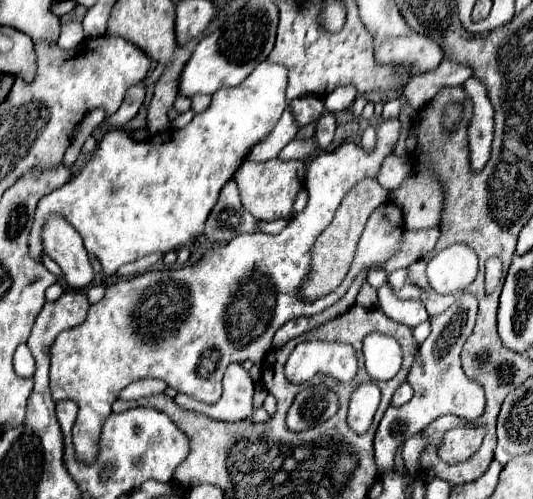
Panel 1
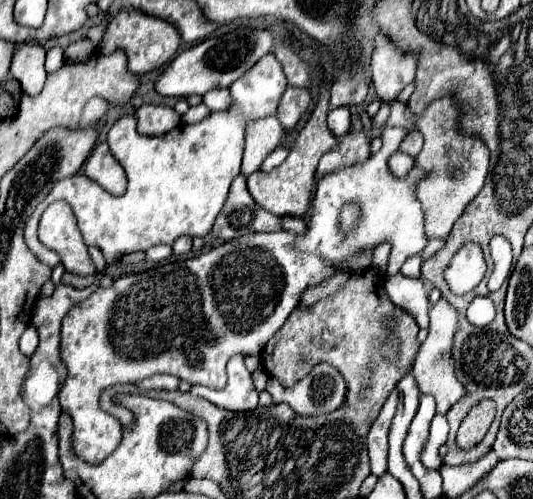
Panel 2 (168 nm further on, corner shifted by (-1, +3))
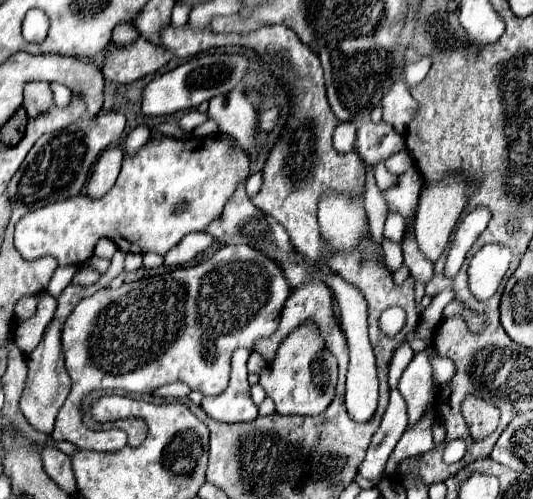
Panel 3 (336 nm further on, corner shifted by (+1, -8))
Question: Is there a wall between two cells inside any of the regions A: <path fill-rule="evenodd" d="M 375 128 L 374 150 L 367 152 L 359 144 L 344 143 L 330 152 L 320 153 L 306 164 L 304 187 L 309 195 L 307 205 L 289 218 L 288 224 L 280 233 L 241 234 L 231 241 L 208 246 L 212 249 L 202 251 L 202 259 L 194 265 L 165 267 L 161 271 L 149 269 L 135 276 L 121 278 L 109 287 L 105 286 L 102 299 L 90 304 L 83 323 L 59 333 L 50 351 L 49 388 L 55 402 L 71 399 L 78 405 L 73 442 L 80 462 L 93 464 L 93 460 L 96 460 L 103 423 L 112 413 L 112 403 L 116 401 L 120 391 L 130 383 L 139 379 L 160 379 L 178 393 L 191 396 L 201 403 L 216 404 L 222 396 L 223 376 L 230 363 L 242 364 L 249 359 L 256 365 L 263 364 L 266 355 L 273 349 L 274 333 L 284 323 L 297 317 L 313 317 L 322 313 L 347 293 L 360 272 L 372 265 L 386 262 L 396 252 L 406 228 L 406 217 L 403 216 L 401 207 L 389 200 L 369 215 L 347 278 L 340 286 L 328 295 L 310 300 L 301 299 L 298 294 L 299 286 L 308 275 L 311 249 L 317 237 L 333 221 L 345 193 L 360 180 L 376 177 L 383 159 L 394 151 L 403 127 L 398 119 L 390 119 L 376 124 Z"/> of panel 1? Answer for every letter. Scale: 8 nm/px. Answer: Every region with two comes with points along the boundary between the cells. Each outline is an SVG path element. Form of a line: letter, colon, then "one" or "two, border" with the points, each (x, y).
A: one

